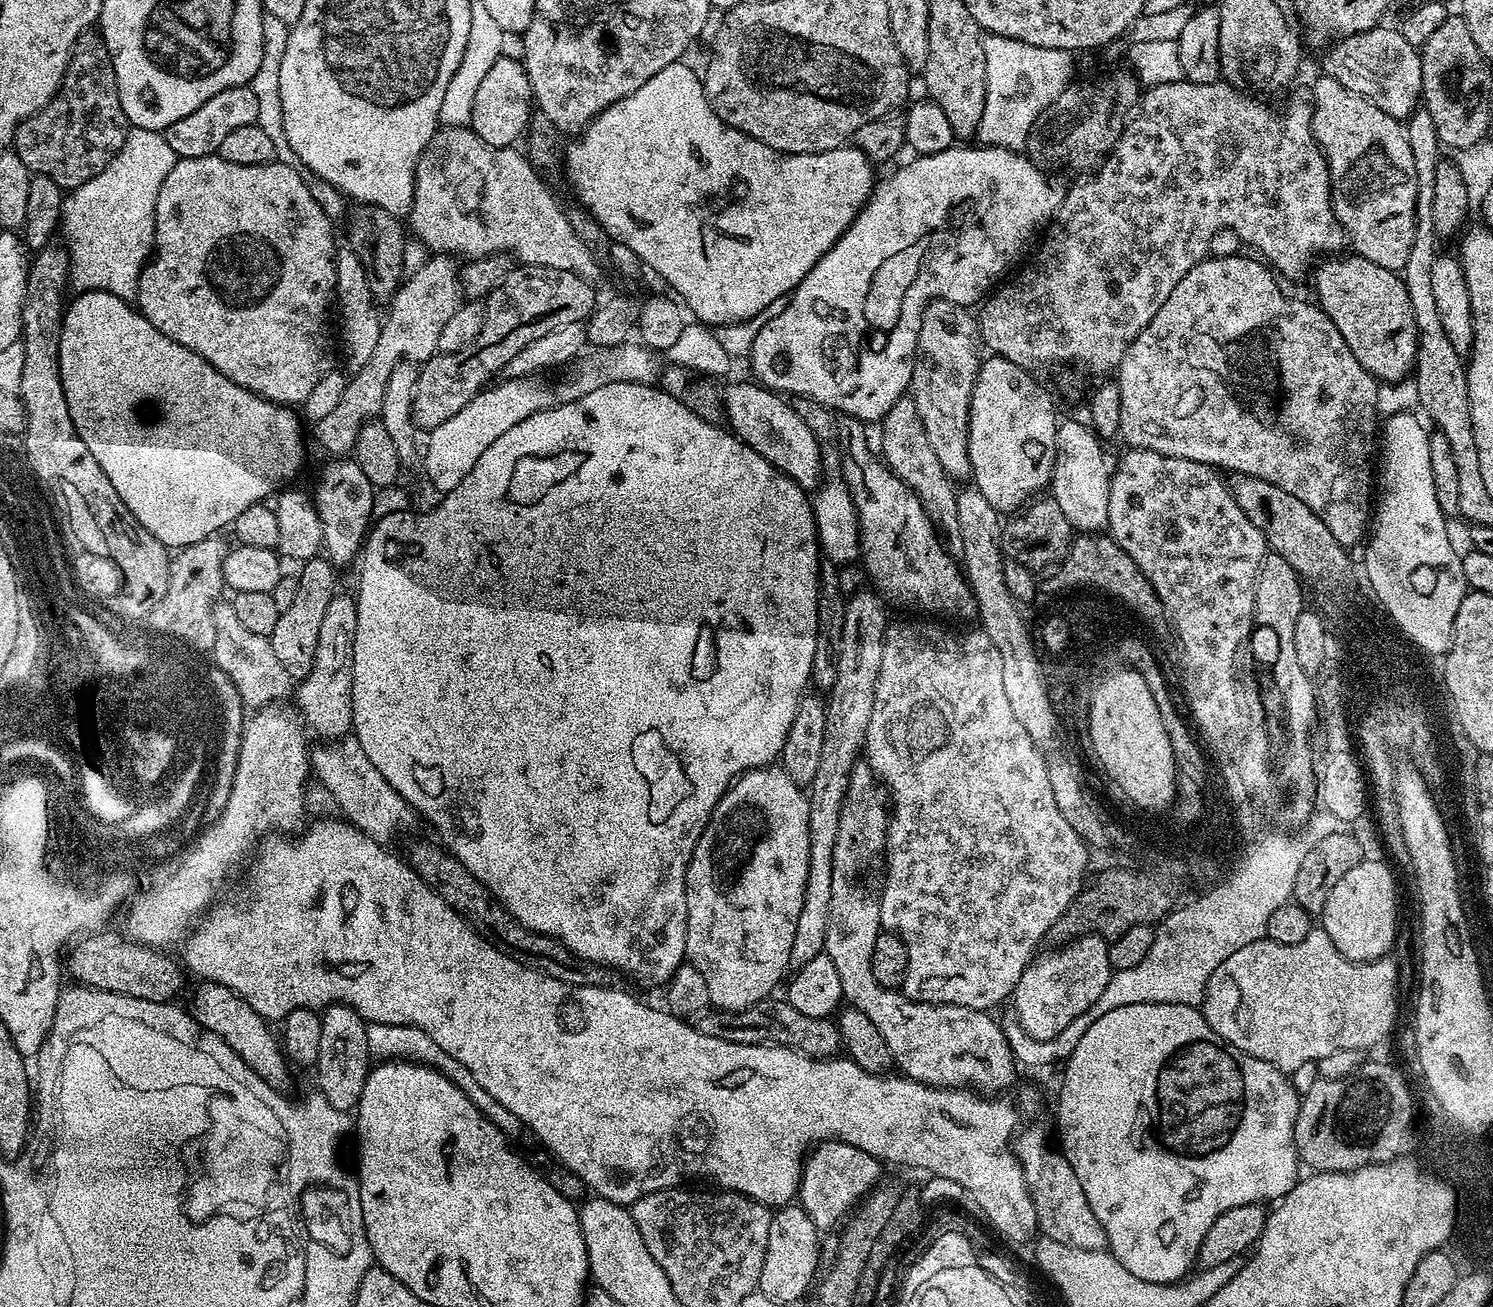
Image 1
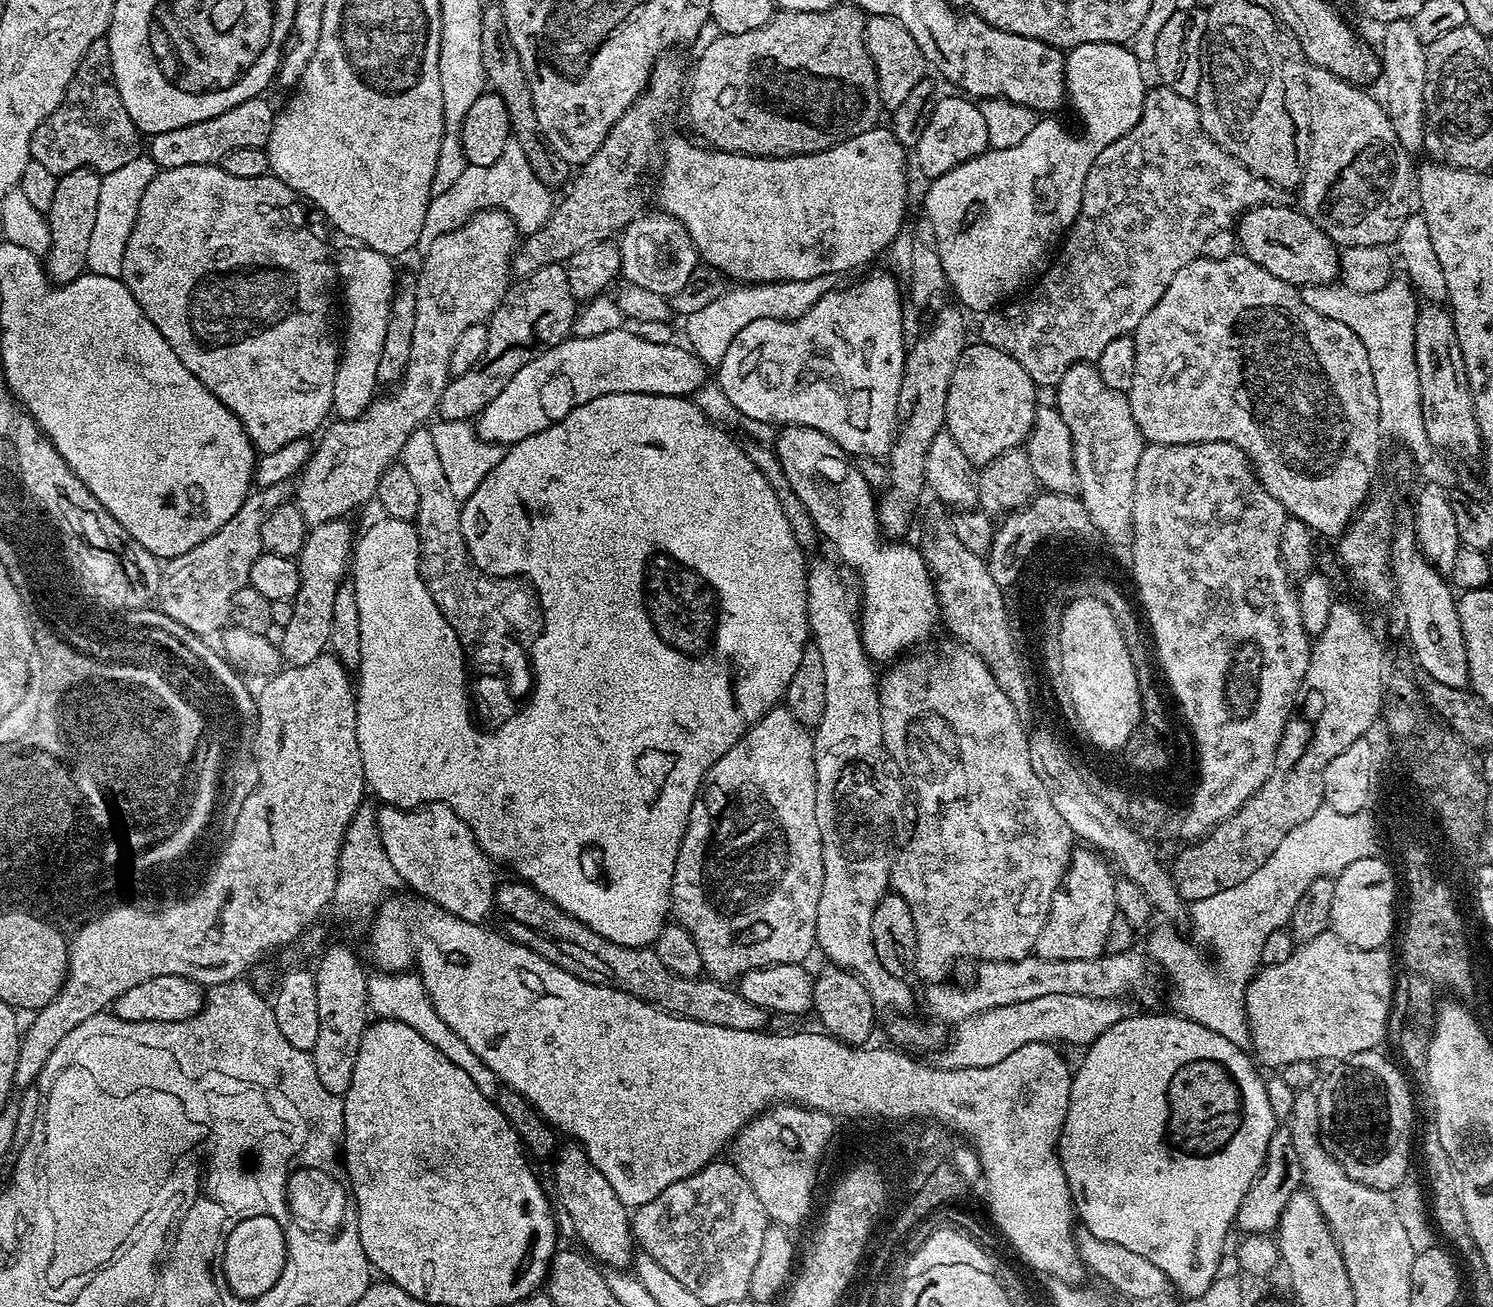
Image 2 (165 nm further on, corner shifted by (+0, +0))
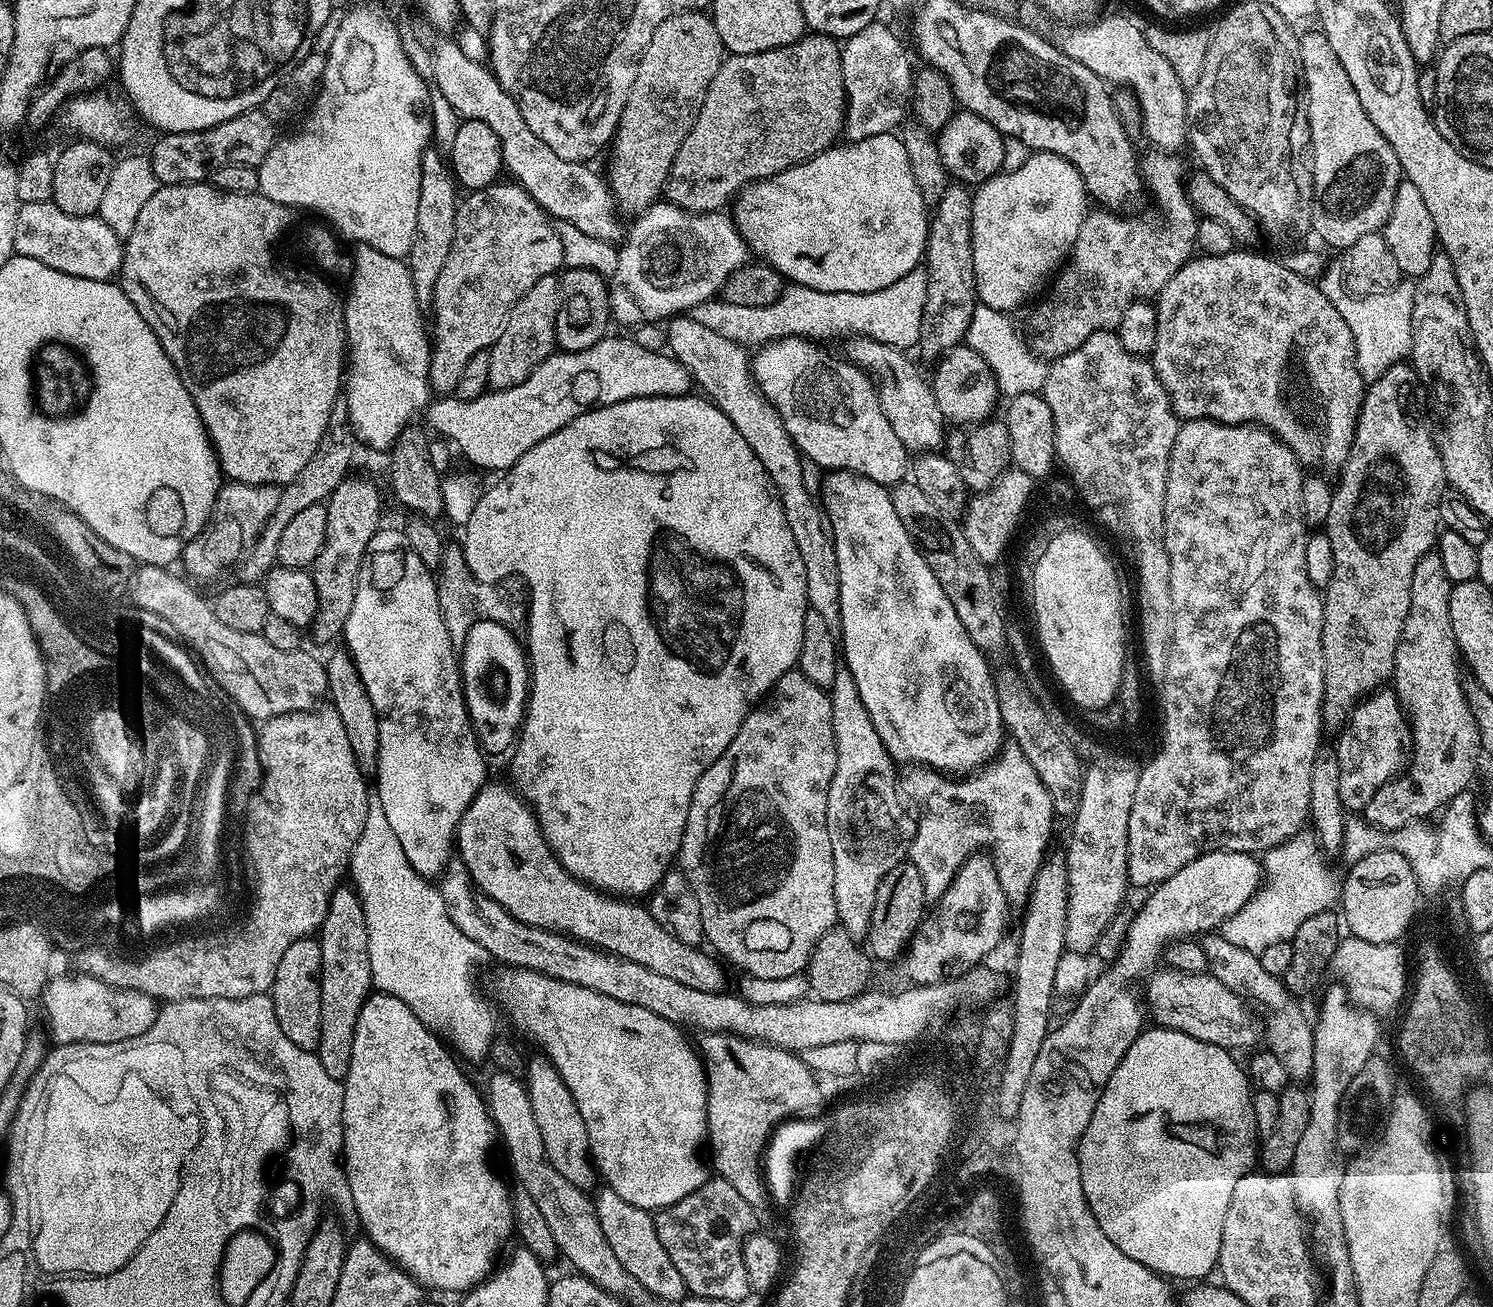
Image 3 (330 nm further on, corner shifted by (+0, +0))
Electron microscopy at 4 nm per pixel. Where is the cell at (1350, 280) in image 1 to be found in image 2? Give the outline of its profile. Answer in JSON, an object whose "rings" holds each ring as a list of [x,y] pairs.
{"rings":[[[1277,202],[1274,204],[1259,204],[1256,208],[1249,208],[1234,225],[1234,231],[1236,239],[1238,241],[1238,248],[1243,255],[1248,256],[1258,266],[1262,266],[1262,270],[1270,270],[1270,274],[1274,274],[1274,278],[1282,278],[1282,282],[1287,284],[1295,284],[1297,286],[1303,286],[1306,284],[1330,284],[1333,283],[1340,275],[1340,255],[1337,244],[1329,238],[1329,236],[1323,232],[1316,223],[1312,221],[1303,210],[1297,210],[1296,212],[1292,208],[1287,208],[1284,202]]]}

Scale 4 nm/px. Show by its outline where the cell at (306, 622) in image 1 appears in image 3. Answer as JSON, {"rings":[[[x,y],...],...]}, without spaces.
{"rings":[[[349,474],[328,497],[326,507],[328,509],[326,542],[310,569],[320,599],[320,612],[311,626],[310,635],[316,640],[339,641],[346,618],[350,614],[350,606],[354,606],[356,579],[366,550],[370,546],[370,538],[374,538],[374,534],[382,524],[380,492],[376,489],[374,481],[367,480],[364,476]]]}

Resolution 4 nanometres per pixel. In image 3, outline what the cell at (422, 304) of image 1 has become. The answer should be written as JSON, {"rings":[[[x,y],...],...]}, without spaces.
{"rings":[[[497,182],[489,188],[478,188],[467,193],[456,209],[456,233],[446,258],[442,274],[434,286],[430,311],[436,315],[436,336],[431,341],[429,381],[437,393],[455,393],[458,378],[466,370],[466,362],[474,354],[491,349],[502,338],[512,308],[538,282],[538,278],[559,273],[564,268],[562,238],[556,233],[556,224],[538,202],[517,182]]]}

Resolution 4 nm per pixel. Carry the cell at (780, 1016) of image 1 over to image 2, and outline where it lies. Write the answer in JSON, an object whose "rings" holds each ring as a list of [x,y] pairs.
{"rings":[[[523,882],[497,883],[494,897],[494,916],[500,919],[499,927],[509,940],[534,950],[546,962],[574,974],[582,982],[622,990],[639,1000],[645,1000],[671,1016],[681,1016],[710,1026],[726,1026],[730,1030],[759,1032],[770,1020],[770,1014],[754,1002],[746,1002],[735,987],[711,978],[682,978],[676,976],[658,959],[655,947],[635,948],[618,946],[602,938],[590,926],[566,914],[554,902],[535,892]]]}

